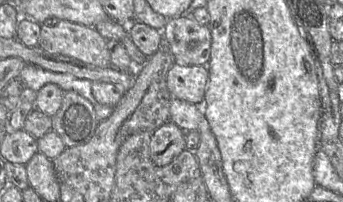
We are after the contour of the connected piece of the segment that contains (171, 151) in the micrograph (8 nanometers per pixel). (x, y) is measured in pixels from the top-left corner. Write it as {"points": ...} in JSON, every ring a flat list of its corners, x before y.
{"points":[[170,120,152,133,149,150,156,166,168,165,185,149,186,132]]}

